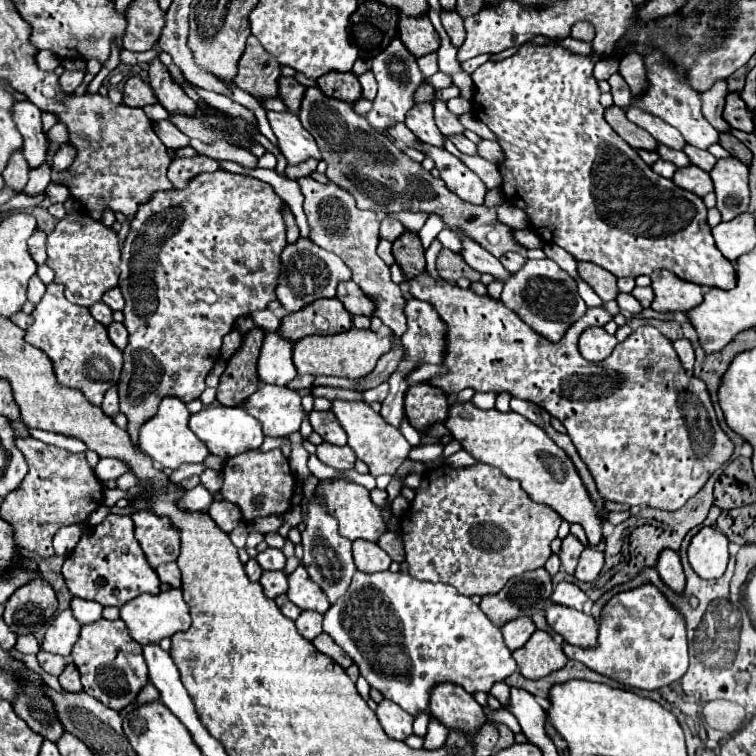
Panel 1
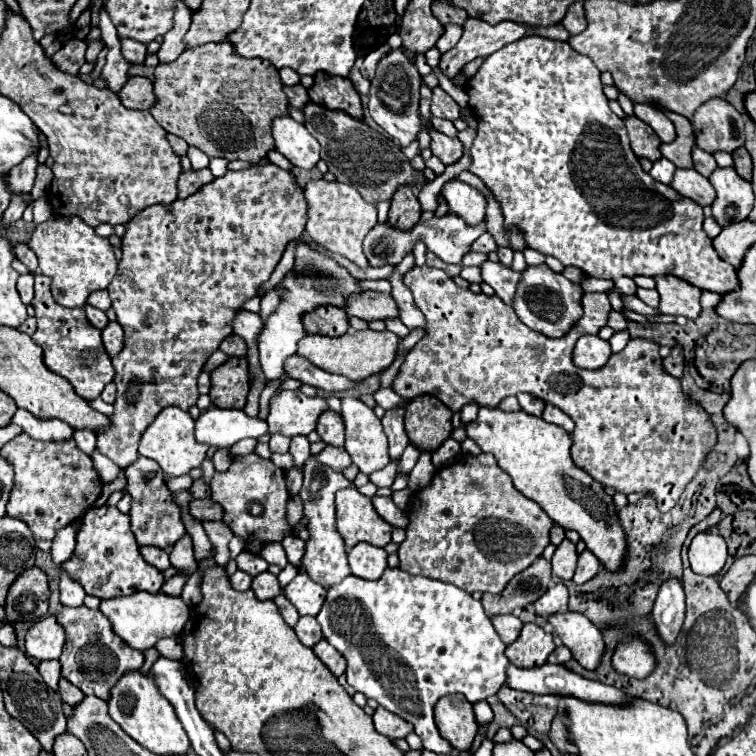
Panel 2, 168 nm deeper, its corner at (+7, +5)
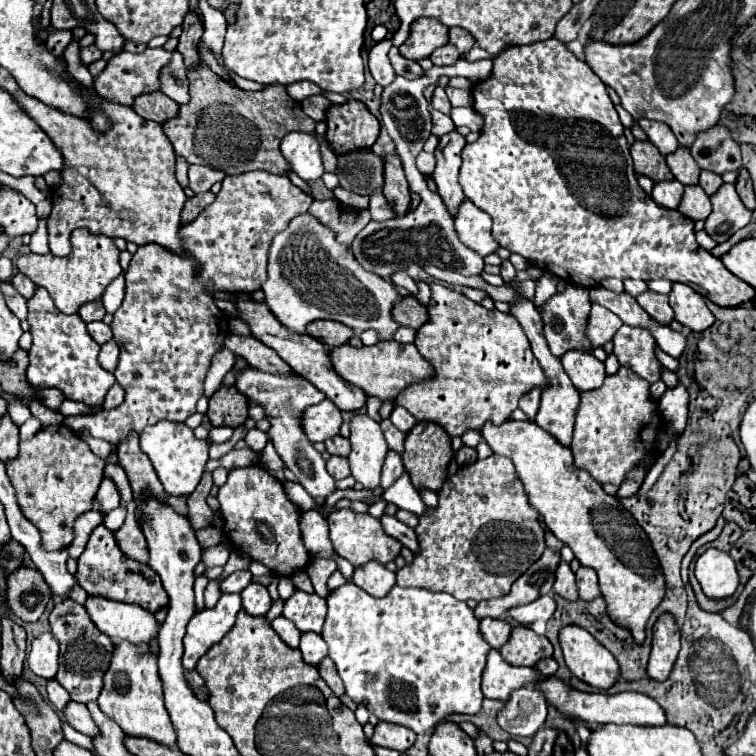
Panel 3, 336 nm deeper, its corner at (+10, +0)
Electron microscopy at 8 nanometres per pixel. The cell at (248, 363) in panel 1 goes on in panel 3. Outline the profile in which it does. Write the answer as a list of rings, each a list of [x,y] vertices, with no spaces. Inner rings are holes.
[[[221,386],[209,398],[207,416],[213,426],[239,426],[249,416],[249,398],[245,398],[235,386]]]

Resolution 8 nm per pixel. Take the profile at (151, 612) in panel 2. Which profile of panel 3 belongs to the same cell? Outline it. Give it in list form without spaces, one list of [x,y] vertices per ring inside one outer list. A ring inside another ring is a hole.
[[[89,596],[85,608],[93,624],[115,644],[123,640],[133,644],[149,644],[157,638],[161,628],[155,614],[137,604],[123,604],[101,596]]]

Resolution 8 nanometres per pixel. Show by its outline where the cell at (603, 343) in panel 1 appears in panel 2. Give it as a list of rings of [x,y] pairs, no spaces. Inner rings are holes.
[[[584,335],[574,347],[574,365],[580,369],[600,369],[610,359],[610,343],[602,341],[598,335]]]

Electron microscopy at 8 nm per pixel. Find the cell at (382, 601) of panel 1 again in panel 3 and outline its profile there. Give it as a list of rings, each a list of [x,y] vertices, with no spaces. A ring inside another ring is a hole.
[[[345,582],[343,586],[339,586],[337,590],[333,590],[327,596],[327,606],[329,606],[329,612],[327,612],[327,618],[325,618],[325,626],[323,626],[321,636],[323,636],[323,640],[329,646],[329,658],[337,666],[337,672],[339,672],[343,684],[345,684],[347,696],[353,702],[357,702],[357,704],[365,704],[369,708],[369,712],[373,712],[379,720],[407,726],[417,736],[423,736],[429,730],[433,730],[433,726],[437,722],[441,722],[445,716],[449,716],[449,714],[477,714],[481,710],[481,704],[483,704],[483,698],[485,698],[483,692],[481,692],[481,674],[485,670],[487,654],[493,648],[485,642],[485,638],[481,634],[481,628],[479,628],[479,622],[481,620],[475,618],[473,610],[467,606],[467,602],[459,602],[457,598],[453,598],[447,592],[431,592],[431,590],[421,590],[421,588],[401,588],[397,584],[393,586],[393,590],[389,590],[389,594],[385,598],[373,598],[365,590],[361,590],[359,586],[355,586],[353,582]]]

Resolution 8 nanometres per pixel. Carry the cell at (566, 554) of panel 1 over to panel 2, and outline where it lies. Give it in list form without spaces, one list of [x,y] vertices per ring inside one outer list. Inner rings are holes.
[[[564,539],[554,557],[552,557],[552,573],[562,579],[562,581],[570,581],[574,577],[574,569],[576,569],[576,561],[578,561],[578,553],[576,553],[576,545],[568,539]]]

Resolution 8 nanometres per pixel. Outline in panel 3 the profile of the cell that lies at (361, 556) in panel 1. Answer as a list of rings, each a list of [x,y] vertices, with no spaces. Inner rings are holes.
[[[367,562],[365,566],[355,568],[353,584],[357,584],[375,598],[381,598],[393,588],[395,572],[389,572],[381,562]]]

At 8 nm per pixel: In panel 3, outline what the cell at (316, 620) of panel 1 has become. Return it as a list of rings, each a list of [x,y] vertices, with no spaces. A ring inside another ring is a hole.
[[[313,632],[301,634],[299,650],[303,652],[303,660],[307,664],[313,664],[313,666],[317,666],[327,656],[327,644],[325,644],[325,640],[321,638],[321,634],[313,634]]]

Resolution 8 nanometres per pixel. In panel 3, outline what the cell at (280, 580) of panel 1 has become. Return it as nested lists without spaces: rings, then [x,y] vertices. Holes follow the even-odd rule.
[[[251,582],[243,592],[243,608],[245,612],[249,612],[251,616],[265,616],[273,604],[269,592],[265,586],[261,586],[259,582]]]

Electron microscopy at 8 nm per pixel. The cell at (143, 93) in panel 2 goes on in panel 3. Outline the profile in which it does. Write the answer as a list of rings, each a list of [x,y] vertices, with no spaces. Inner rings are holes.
[[[153,92],[153,94],[137,96],[131,108],[133,108],[135,114],[139,114],[143,118],[163,124],[165,120],[169,120],[169,118],[173,118],[177,114],[179,106],[177,106],[175,100],[171,100],[163,92]]]

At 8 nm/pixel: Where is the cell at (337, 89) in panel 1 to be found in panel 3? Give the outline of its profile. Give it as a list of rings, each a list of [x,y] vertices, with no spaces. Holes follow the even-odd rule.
[[[359,100],[331,104],[325,112],[325,122],[327,140],[337,154],[371,148],[379,136],[379,120]]]

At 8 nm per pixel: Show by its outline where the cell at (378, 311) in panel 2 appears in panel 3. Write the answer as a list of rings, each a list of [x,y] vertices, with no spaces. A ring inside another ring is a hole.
[[[405,296],[405,298],[401,298],[401,302],[397,302],[397,306],[393,306],[393,320],[399,326],[417,330],[427,320],[427,308],[421,306],[417,302],[417,298]]]

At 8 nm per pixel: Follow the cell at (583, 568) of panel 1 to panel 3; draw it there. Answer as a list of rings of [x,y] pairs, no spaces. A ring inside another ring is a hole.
[[[581,566],[577,570],[577,590],[579,590],[581,600],[593,600],[601,594],[599,584],[597,584],[597,574],[593,568]]]

